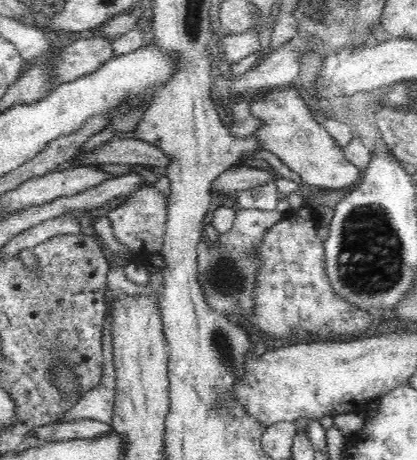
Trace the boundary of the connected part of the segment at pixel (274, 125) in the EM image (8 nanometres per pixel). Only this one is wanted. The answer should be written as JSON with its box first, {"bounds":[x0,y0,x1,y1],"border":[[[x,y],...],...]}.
{"bounds":[250,82,360,190],"border":[[[297,82],[266,92],[255,92],[250,112],[255,119],[263,121],[253,135],[260,141],[262,149],[275,153],[305,183],[339,190],[349,188],[359,179],[360,169],[345,158],[343,148],[327,132],[325,126],[317,123]]]}

